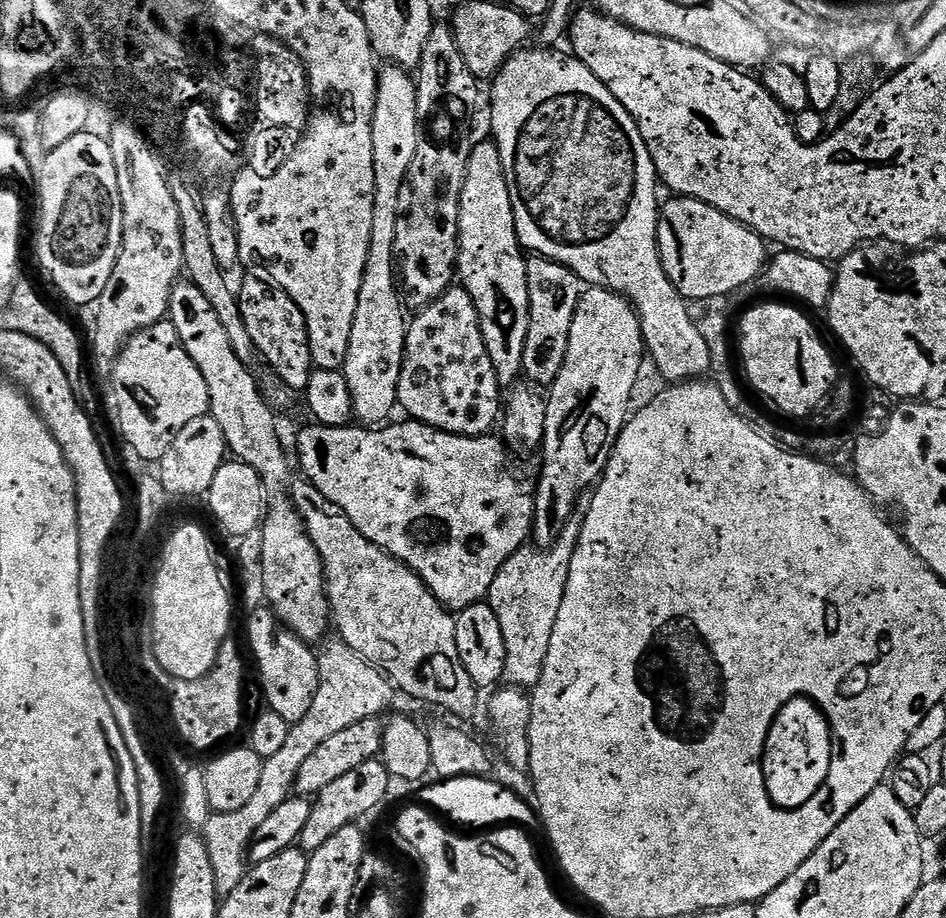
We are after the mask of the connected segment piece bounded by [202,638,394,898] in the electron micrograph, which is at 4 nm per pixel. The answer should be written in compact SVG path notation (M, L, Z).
M330 638L321 647L322 650L319 649L318 652L318 694L314 694L314 702L310 702L306 718L291 725L285 744L264 762L262 782L258 782L258 790L254 790L250 802L246 802L242 810L212 812L203 826L202 835L206 850L210 854L210 866L214 870L217 897L229 896L234 886L242 882L248 860L248 842L254 830L258 830L258 826L266 822L266 817L278 810L278 806L282 806L282 802L286 802L289 796L293 795L302 762L306 762L306 758L310 758L310 754L314 754L314 750L318 750L318 746L322 746L326 738L346 730L346 726L354 726L354 722L362 722L362 718L379 717L380 711L392 700L392 681L356 651L350 650L343 640Z

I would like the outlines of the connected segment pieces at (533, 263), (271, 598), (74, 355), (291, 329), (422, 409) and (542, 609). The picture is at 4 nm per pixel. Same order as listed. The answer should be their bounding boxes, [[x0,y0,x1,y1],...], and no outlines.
[[523,256,582,389],[167,278,330,642],[3,278,100,414],[236,278,314,392],[398,286,502,436],[486,518,580,690]]

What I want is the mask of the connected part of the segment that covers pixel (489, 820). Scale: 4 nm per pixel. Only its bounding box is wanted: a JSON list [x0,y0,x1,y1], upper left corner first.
[420,776,538,830]

